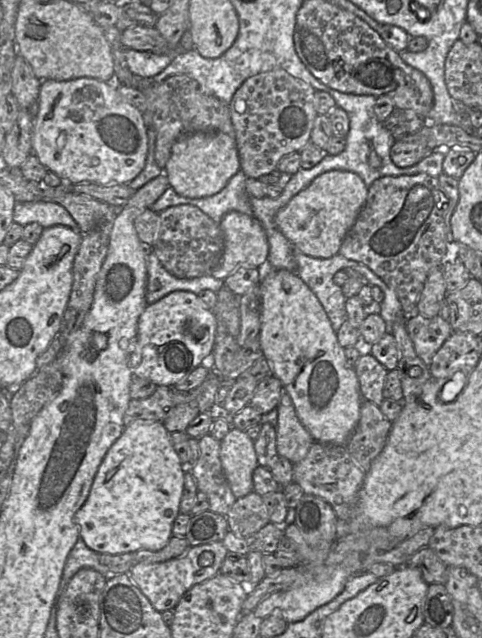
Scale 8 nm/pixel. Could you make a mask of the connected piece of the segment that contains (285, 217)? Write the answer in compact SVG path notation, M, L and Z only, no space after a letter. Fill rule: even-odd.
M333 170L316 177L282 207L275 223L294 249L314 258L339 254L341 244L363 208L369 187L356 173Z

